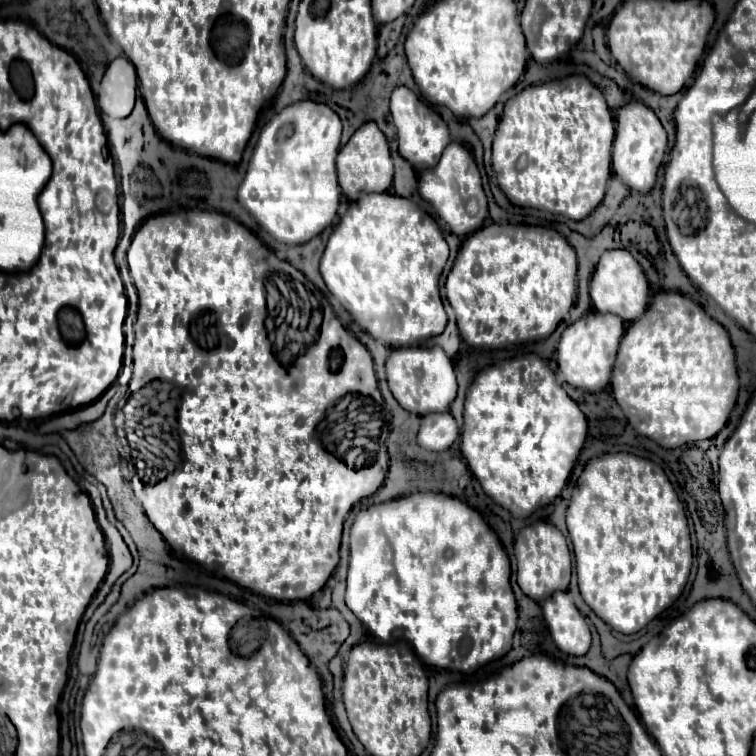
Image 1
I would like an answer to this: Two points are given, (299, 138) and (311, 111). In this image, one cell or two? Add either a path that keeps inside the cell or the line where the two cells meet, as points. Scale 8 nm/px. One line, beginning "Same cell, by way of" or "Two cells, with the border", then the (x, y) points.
Same cell, by way of (303, 124)

